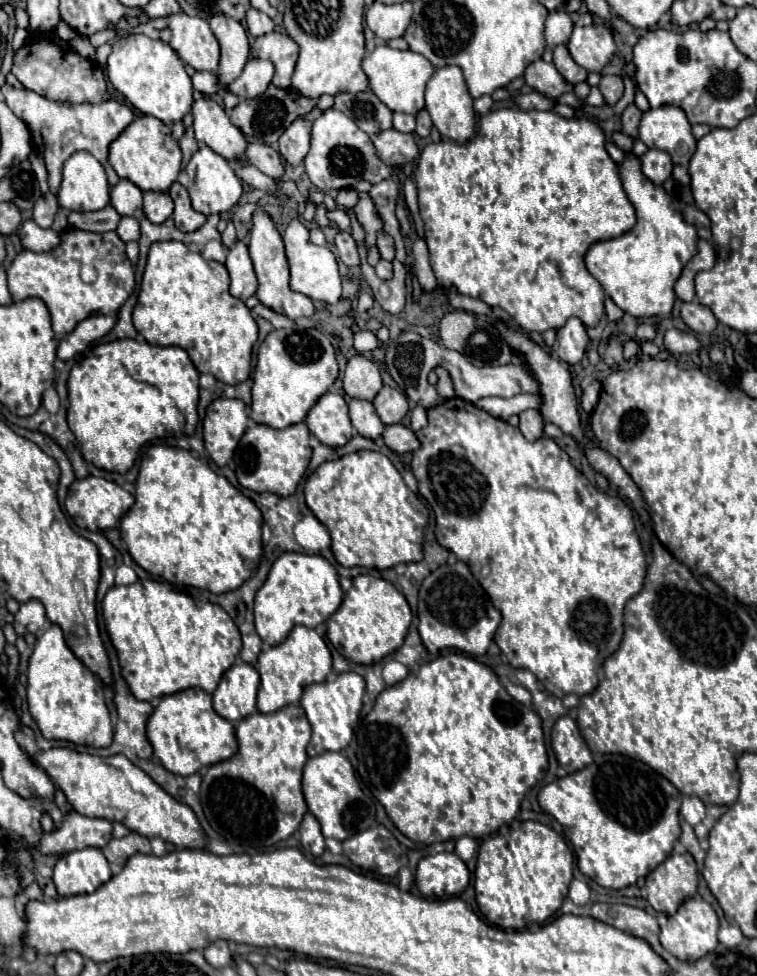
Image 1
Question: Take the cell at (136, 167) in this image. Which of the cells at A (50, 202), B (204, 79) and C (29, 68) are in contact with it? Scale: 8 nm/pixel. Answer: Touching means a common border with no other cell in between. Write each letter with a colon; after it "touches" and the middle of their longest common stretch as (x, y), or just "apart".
A: apart
B: apart
C: apart

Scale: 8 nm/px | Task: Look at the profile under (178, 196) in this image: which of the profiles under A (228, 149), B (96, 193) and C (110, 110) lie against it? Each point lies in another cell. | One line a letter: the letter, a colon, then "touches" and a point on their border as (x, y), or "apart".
A: apart
B: apart
C: apart

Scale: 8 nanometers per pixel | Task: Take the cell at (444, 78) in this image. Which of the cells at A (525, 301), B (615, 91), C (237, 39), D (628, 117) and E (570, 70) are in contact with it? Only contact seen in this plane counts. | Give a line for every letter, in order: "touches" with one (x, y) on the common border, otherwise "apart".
A: touches (470, 139)
B: apart
C: apart
D: apart
E: apart

